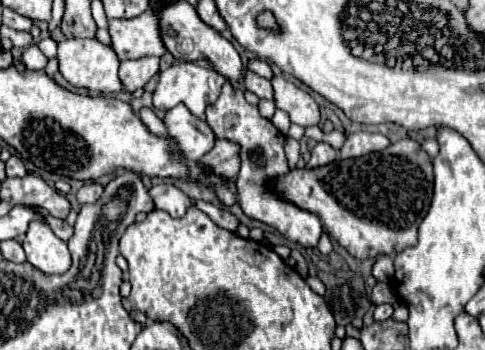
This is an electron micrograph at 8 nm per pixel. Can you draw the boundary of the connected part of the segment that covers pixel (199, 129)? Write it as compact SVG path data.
M177 105L169 109L163 117L163 123L171 139L179 145L181 153L189 161L199 161L215 145L211 127L203 119L191 115L185 105Z

